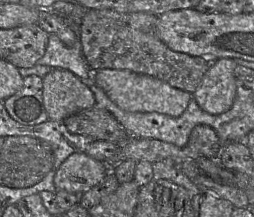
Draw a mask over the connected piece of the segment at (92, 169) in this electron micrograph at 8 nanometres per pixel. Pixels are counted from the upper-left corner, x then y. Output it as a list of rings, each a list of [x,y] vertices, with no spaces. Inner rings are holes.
[[[73,153],[60,165],[55,176],[56,190],[80,195],[98,185],[109,173],[105,162],[86,153]]]

